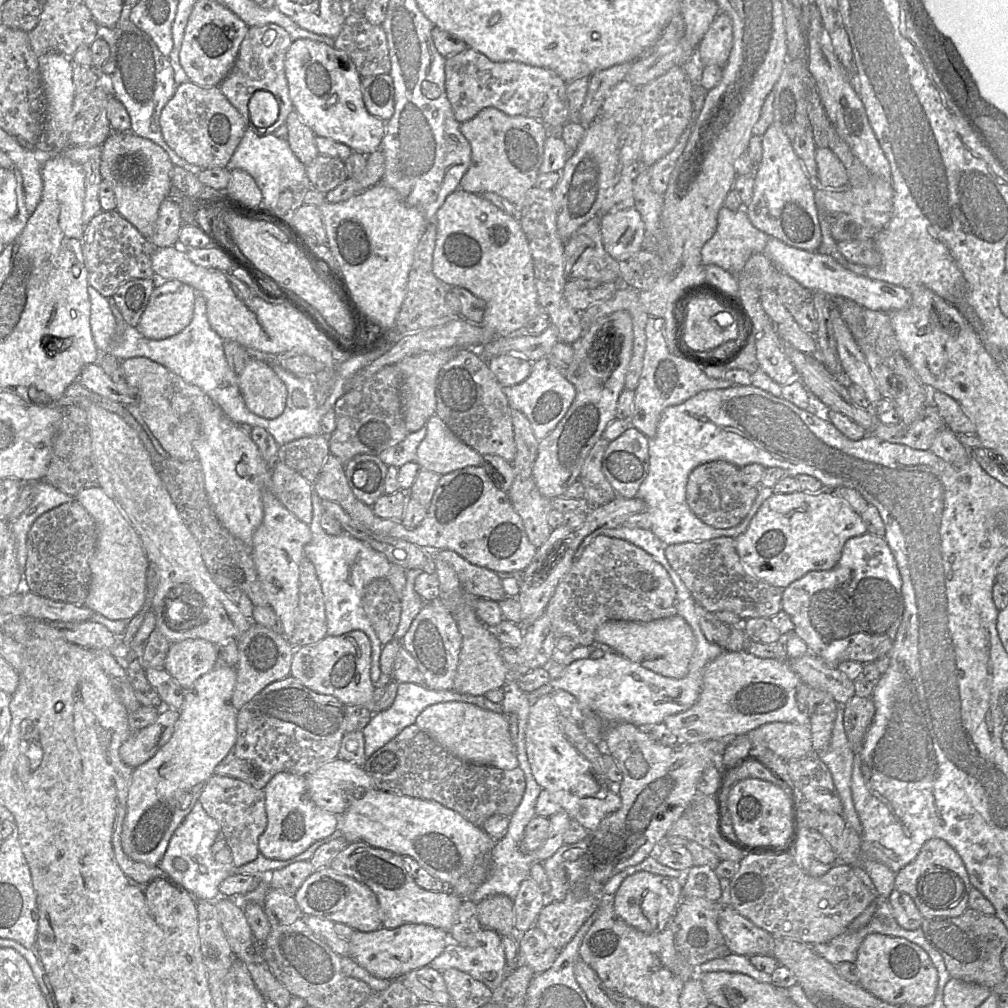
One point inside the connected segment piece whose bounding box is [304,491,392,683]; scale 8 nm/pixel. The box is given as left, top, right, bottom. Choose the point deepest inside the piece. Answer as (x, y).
(344, 565)

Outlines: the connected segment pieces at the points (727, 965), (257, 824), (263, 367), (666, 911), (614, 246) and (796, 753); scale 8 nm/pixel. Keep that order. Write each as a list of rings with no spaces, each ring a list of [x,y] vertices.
[[[730,953],[723,958],[707,961],[695,968],[697,974],[719,971],[734,972],[746,974],[761,983],[772,983],[771,974],[758,970],[746,955]]]
[[[213,774],[198,800],[205,812],[219,823],[221,836],[231,850],[233,864],[240,867],[253,861],[260,853],[258,839],[267,826],[264,791],[243,780]]]
[[[252,357],[237,377],[243,401],[253,414],[275,419],[284,412],[287,388],[269,364]]]
[[[647,871],[627,876],[614,894],[614,910],[628,925],[647,934],[660,932],[673,919],[682,899],[683,879],[652,874]]]
[[[634,207],[601,215],[600,229],[605,250],[618,262],[642,249],[645,224]]]
[[[790,722],[764,724],[745,735],[753,742],[764,745],[785,761],[799,760],[812,752],[809,725]]]

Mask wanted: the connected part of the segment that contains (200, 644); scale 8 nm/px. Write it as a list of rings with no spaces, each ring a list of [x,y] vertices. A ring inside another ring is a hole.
[[[202,638],[171,643],[164,664],[164,668],[185,690],[216,666],[216,646]]]

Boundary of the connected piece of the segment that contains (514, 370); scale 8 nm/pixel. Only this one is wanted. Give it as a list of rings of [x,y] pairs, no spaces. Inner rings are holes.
[[[513,353],[503,354],[489,360],[488,367],[503,388],[523,382],[530,374],[532,362]]]

